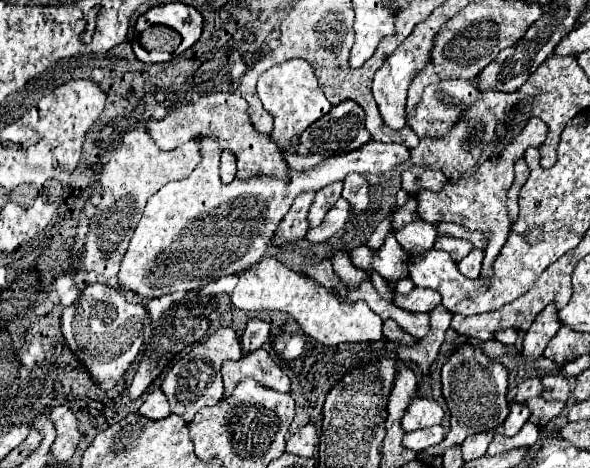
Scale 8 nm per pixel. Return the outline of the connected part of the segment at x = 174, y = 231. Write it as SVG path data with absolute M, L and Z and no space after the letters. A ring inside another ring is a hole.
M199 137L199 145L203 159L191 177L167 183L147 201L145 213L121 261L119 283L139 295L161 297L177 291L193 291L219 277L247 271L253 263L261 261L275 229L301 191L319 191L333 181L345 179L351 171L381 175L409 161L411 155L401 143L369 141L357 151L331 155L321 167L305 173L291 169L289 183L275 177L261 177L247 181L233 179L229 185L223 185L219 181L219 145L209 137ZM141 259L155 259L155 267L147 267L147 279L141 279Z

